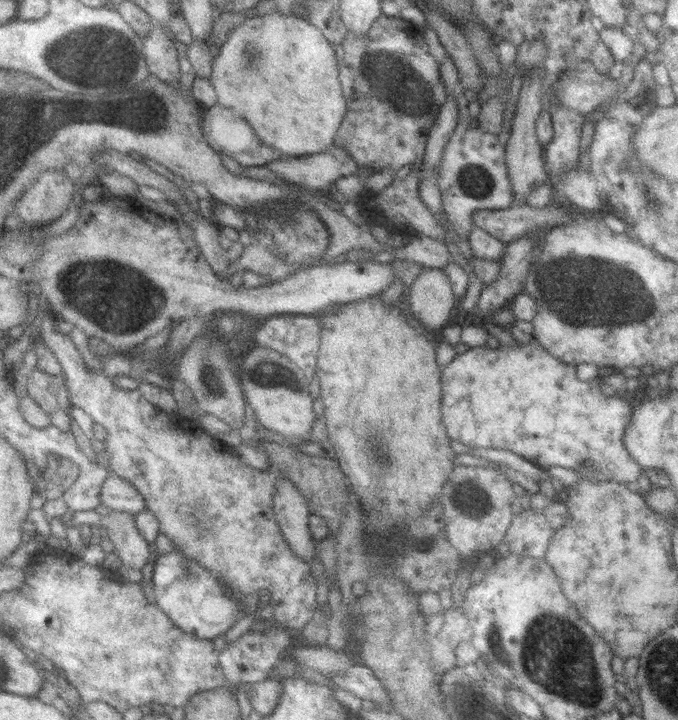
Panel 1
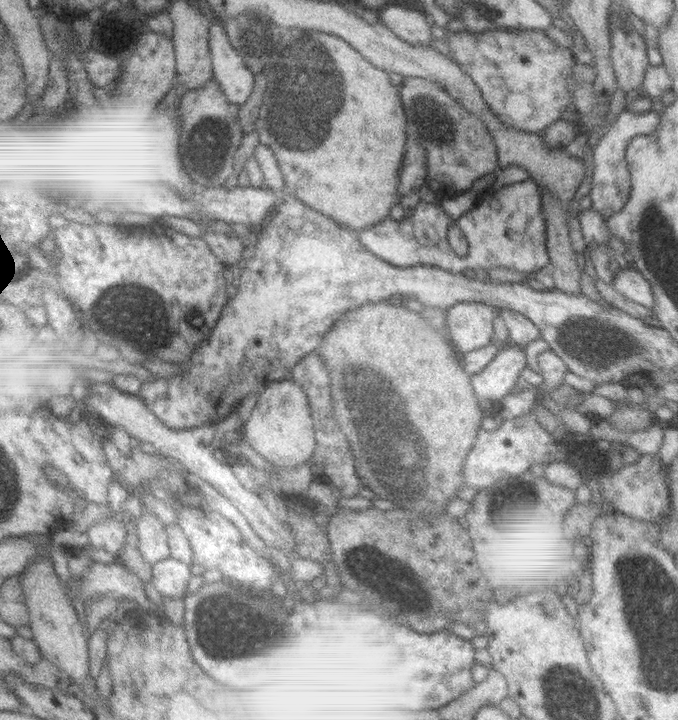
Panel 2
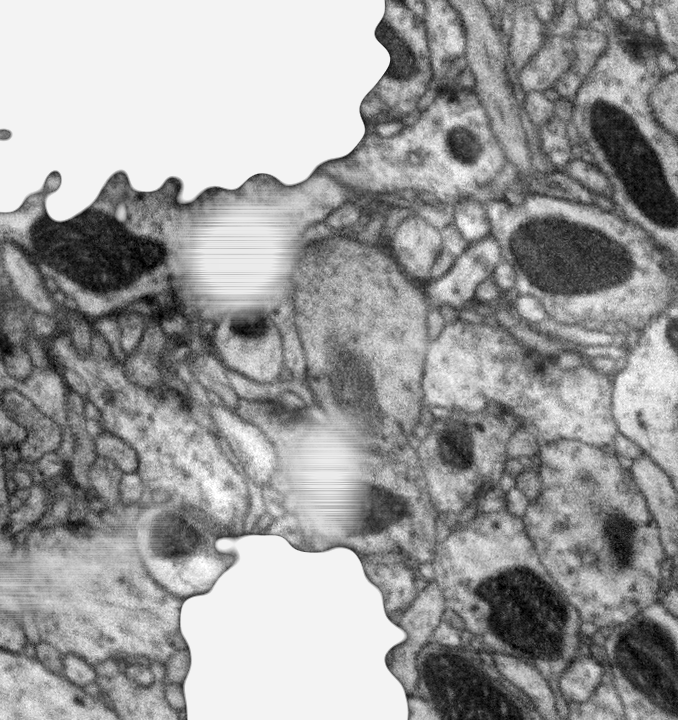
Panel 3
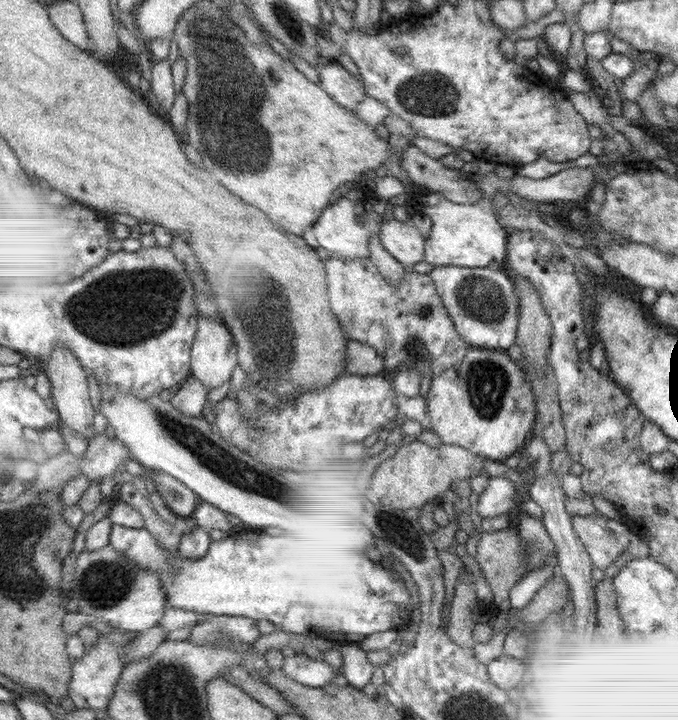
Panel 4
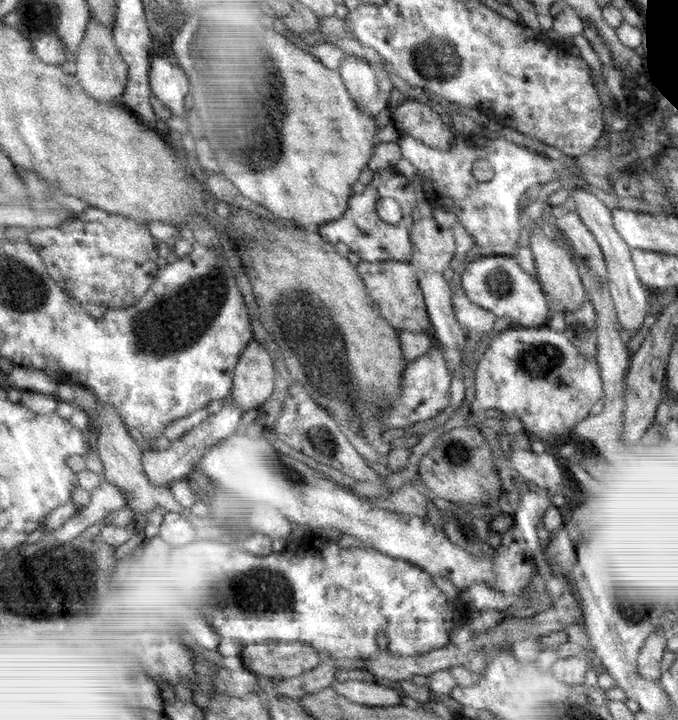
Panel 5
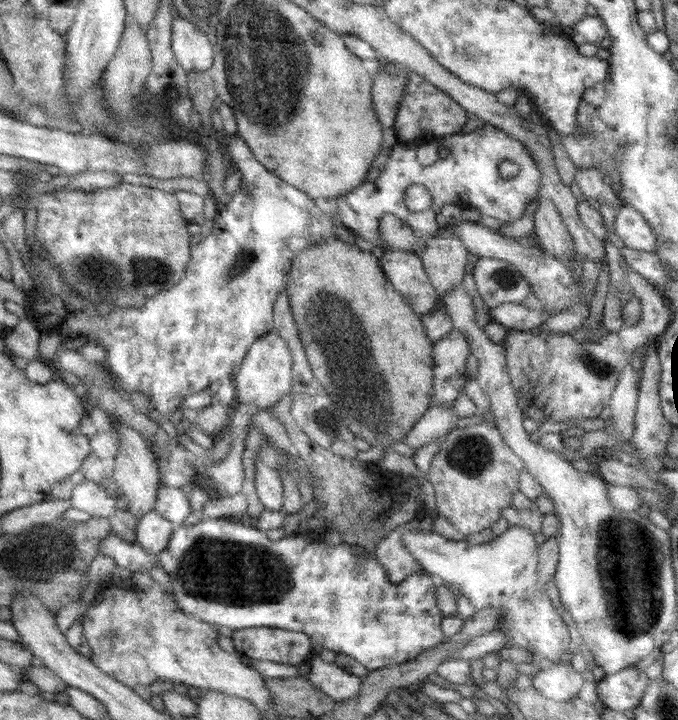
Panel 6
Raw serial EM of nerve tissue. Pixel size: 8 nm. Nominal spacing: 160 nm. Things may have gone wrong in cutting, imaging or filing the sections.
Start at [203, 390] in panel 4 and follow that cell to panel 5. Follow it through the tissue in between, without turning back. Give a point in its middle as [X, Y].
[164, 466]

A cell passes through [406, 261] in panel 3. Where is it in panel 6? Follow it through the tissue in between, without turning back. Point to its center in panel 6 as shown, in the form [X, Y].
[444, 261]

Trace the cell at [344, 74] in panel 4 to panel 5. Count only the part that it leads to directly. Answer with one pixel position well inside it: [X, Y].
[369, 88]

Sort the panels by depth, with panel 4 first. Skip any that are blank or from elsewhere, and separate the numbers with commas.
4, 5, 6, 2, 3, 1

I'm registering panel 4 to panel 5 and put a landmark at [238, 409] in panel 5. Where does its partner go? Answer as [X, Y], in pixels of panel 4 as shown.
[191, 400]

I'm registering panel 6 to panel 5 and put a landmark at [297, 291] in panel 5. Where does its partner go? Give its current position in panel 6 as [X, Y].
[315, 276]

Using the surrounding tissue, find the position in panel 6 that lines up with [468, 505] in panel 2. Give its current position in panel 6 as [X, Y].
[433, 461]

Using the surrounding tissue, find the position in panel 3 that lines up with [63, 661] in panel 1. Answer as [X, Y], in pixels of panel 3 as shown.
[40, 618]

